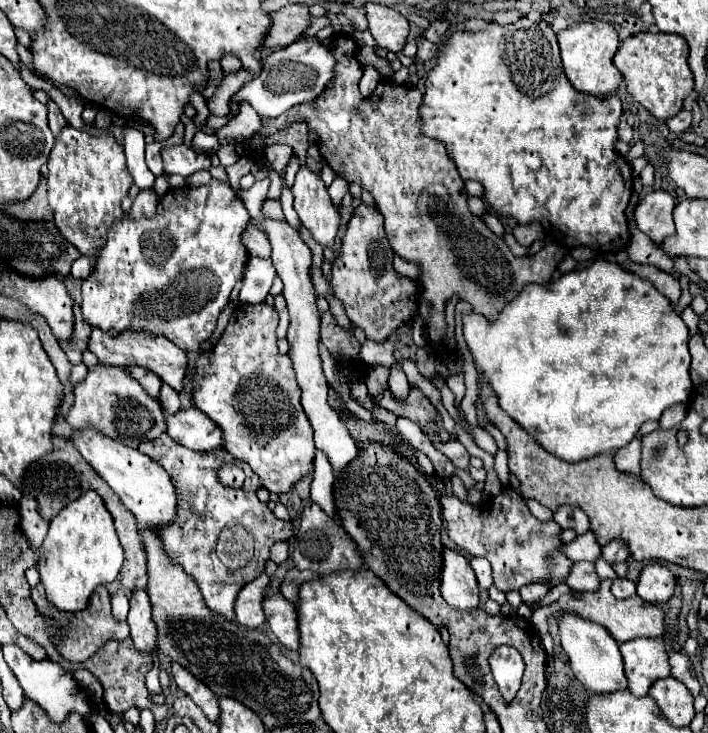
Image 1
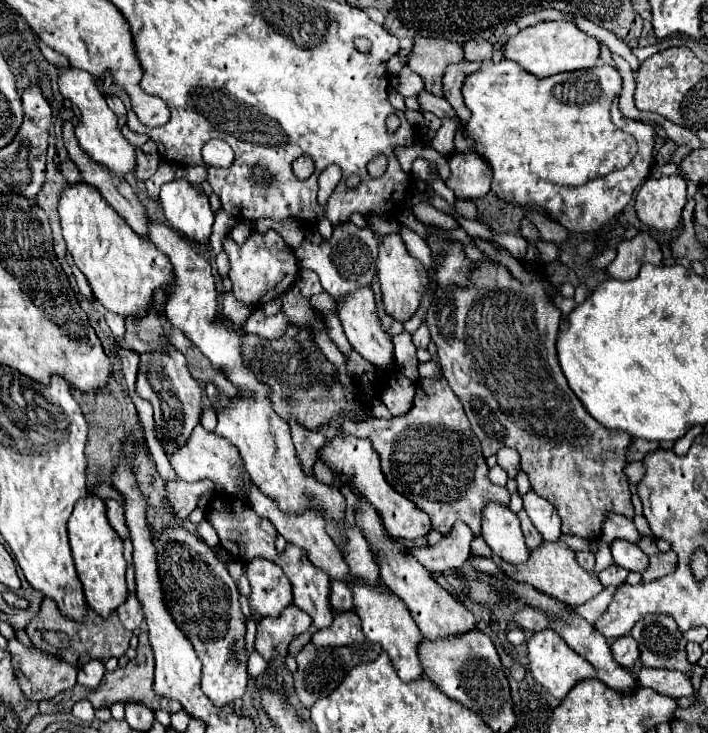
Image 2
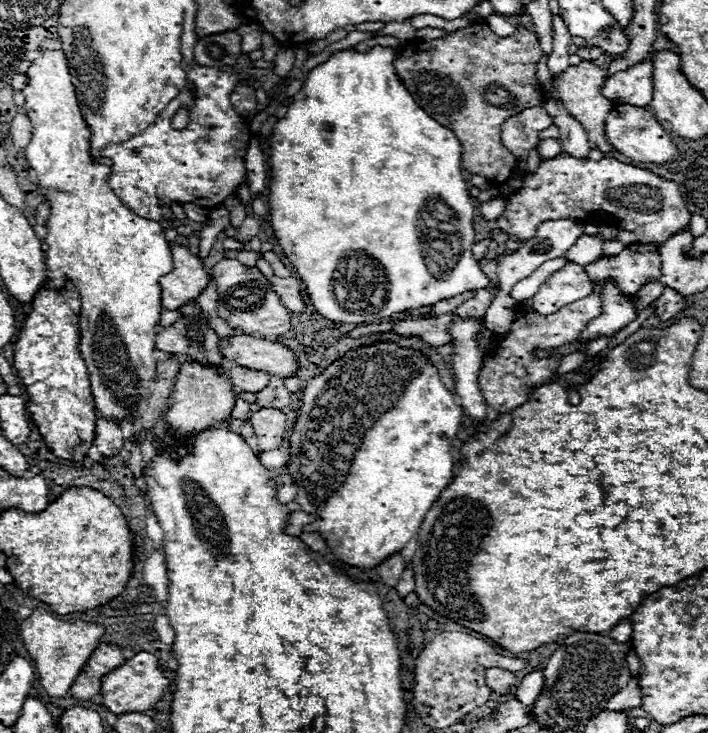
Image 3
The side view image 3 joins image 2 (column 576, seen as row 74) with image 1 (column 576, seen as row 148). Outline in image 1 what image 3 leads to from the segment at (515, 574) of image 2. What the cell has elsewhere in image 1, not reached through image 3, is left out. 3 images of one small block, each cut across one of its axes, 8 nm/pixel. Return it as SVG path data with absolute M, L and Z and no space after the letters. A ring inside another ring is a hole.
M604 579L600 588L594 590L594 592L584 592L584 594L578 594L578 596L570 596L570 594L562 596L556 604L543 606L536 610L530 618L530 622L532 622L532 626L536 628L538 634L542 636L548 633L549 617L560 610L572 610L580 618L604 626L618 644L634 640L634 638L662 638L664 632L666 632L664 612L658 606L646 604L640 596L632 596L630 600L616 600L611 592L611 585L612 579Z

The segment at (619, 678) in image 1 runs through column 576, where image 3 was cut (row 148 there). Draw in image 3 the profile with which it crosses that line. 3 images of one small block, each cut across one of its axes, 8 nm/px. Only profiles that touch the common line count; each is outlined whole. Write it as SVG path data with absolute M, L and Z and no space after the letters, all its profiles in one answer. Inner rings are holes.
M628 104L614 106L606 116L606 136L620 154L636 162L666 164L678 156L678 146L672 142L670 134L660 126L658 118L654 118L646 108L636 108Z

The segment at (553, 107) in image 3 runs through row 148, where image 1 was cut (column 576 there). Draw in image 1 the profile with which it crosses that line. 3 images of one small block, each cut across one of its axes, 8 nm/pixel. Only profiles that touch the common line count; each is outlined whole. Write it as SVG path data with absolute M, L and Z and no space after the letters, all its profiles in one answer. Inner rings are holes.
M574 562L566 584L576 592L594 592L600 586L600 578L594 570L592 562Z

